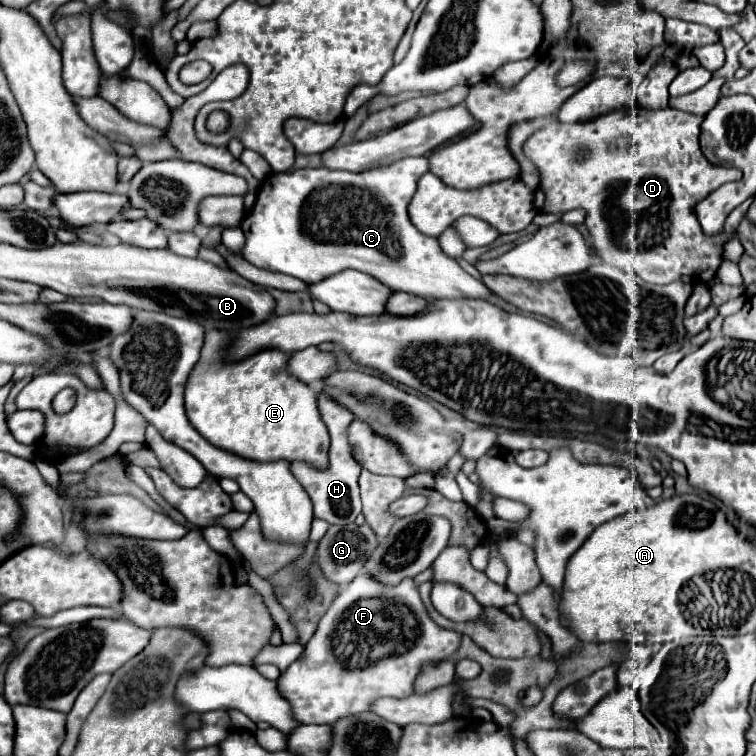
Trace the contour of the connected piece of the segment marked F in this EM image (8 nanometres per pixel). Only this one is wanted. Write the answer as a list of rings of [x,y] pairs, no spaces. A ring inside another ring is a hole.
[[[359,575],[359,577],[355,577],[355,579],[349,583],[349,587],[347,587],[343,593],[337,595],[337,599],[335,599],[333,605],[329,607],[329,611],[327,611],[327,613],[323,615],[323,619],[319,621],[319,627],[317,627],[315,635],[311,637],[311,641],[307,643],[303,655],[279,675],[279,679],[277,679],[277,689],[279,689],[281,697],[289,701],[295,721],[301,721],[301,723],[335,723],[335,721],[337,721],[339,717],[343,717],[343,715],[369,711],[371,701],[375,701],[377,697],[409,697],[409,695],[413,693],[413,679],[417,677],[421,665],[423,665],[425,661],[443,661],[443,659],[449,657],[457,647],[459,647],[459,633],[441,629],[439,625],[435,625],[435,621],[431,621],[431,617],[427,615],[427,611],[425,611],[425,607],[423,607],[423,603],[421,603],[419,591],[415,589],[413,581],[401,581],[401,583],[395,585],[395,587],[385,587],[385,585],[379,585],[377,581],[371,581],[371,577],[367,577],[367,575]]]

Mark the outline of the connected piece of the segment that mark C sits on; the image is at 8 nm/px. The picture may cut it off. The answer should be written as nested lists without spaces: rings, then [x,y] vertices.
[[[405,157],[387,167],[363,173],[331,171],[325,167],[275,173],[261,183],[257,205],[241,223],[247,239],[243,257],[259,269],[291,275],[305,281],[307,285],[339,271],[355,269],[375,277],[391,291],[405,291],[423,299],[489,299],[495,293],[483,281],[465,273],[455,259],[441,251],[437,239],[419,233],[407,217],[407,205],[415,195],[417,181],[427,171],[427,157]]]

